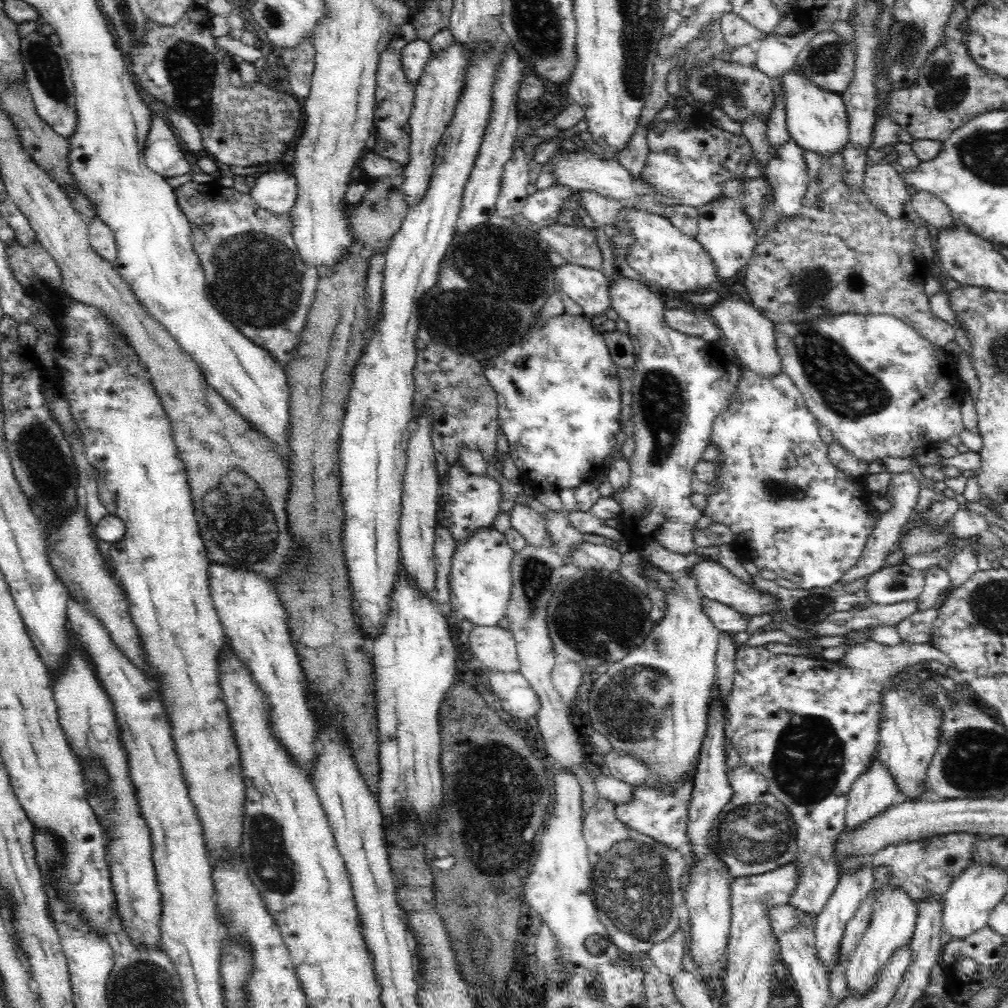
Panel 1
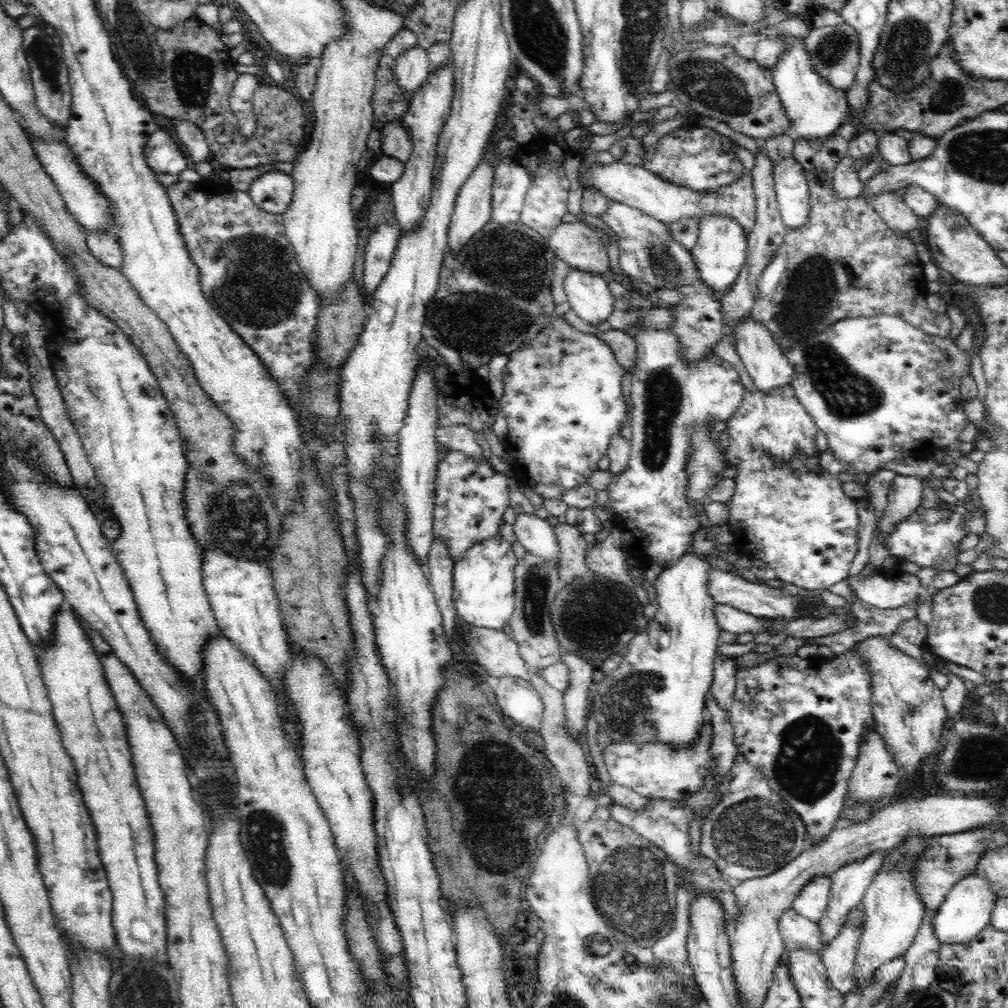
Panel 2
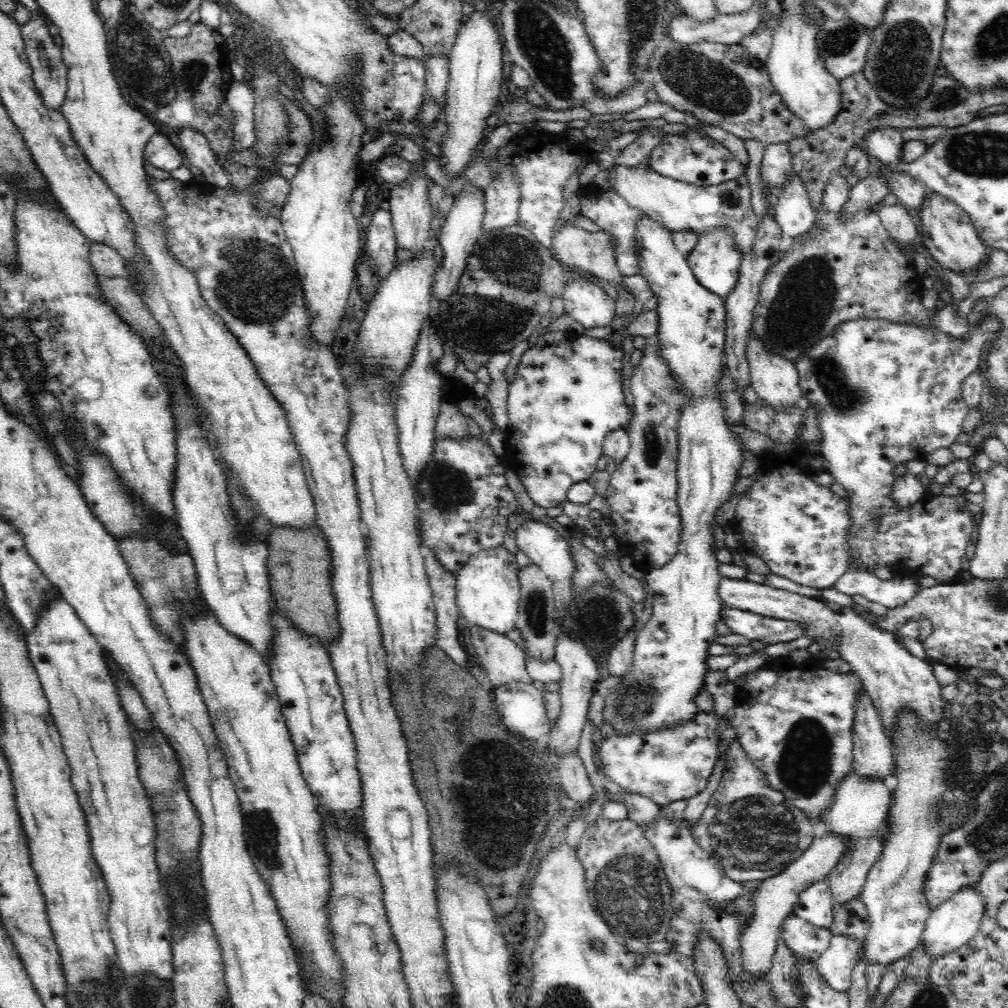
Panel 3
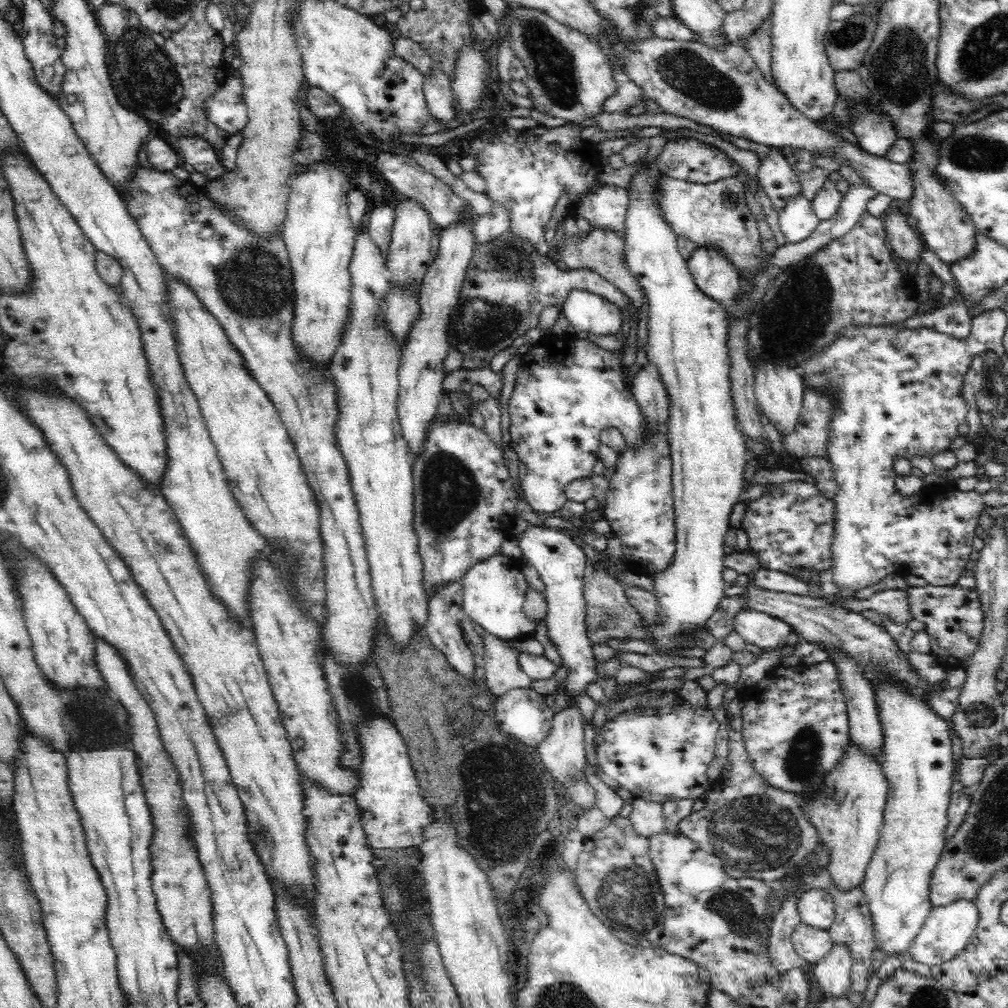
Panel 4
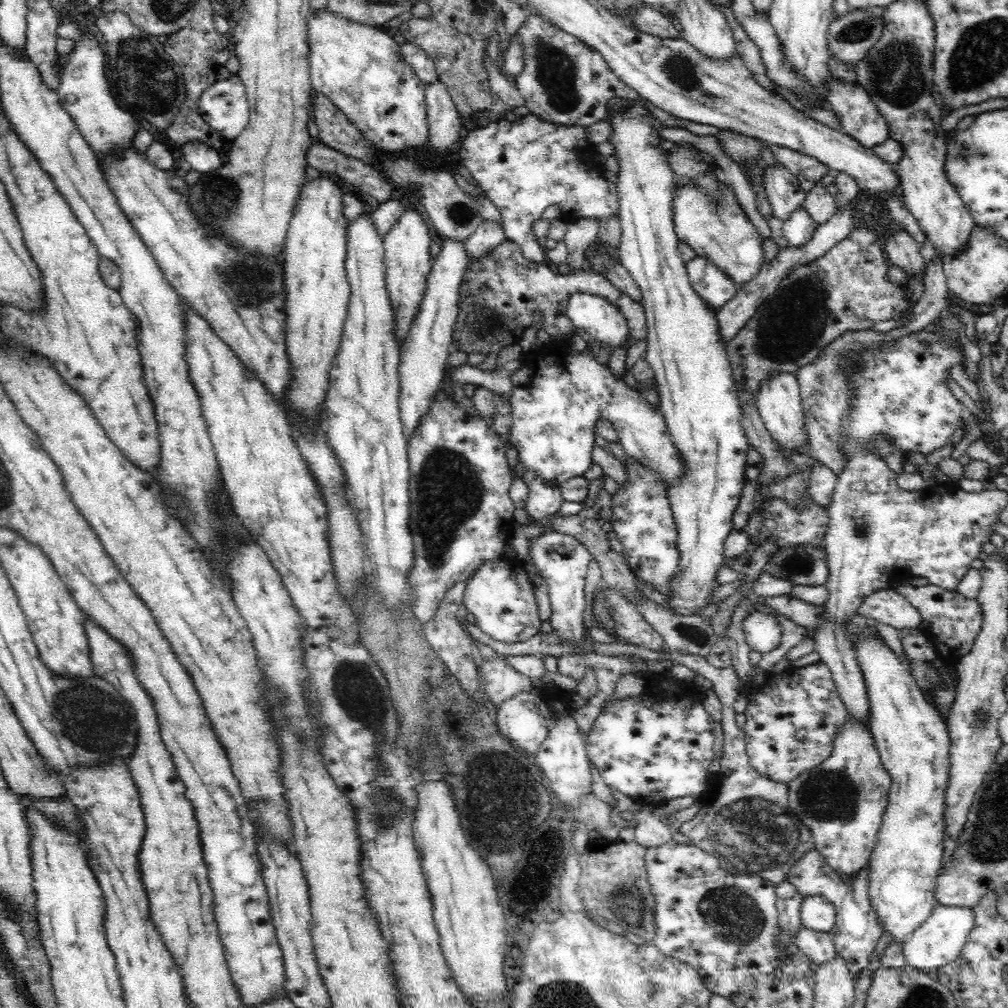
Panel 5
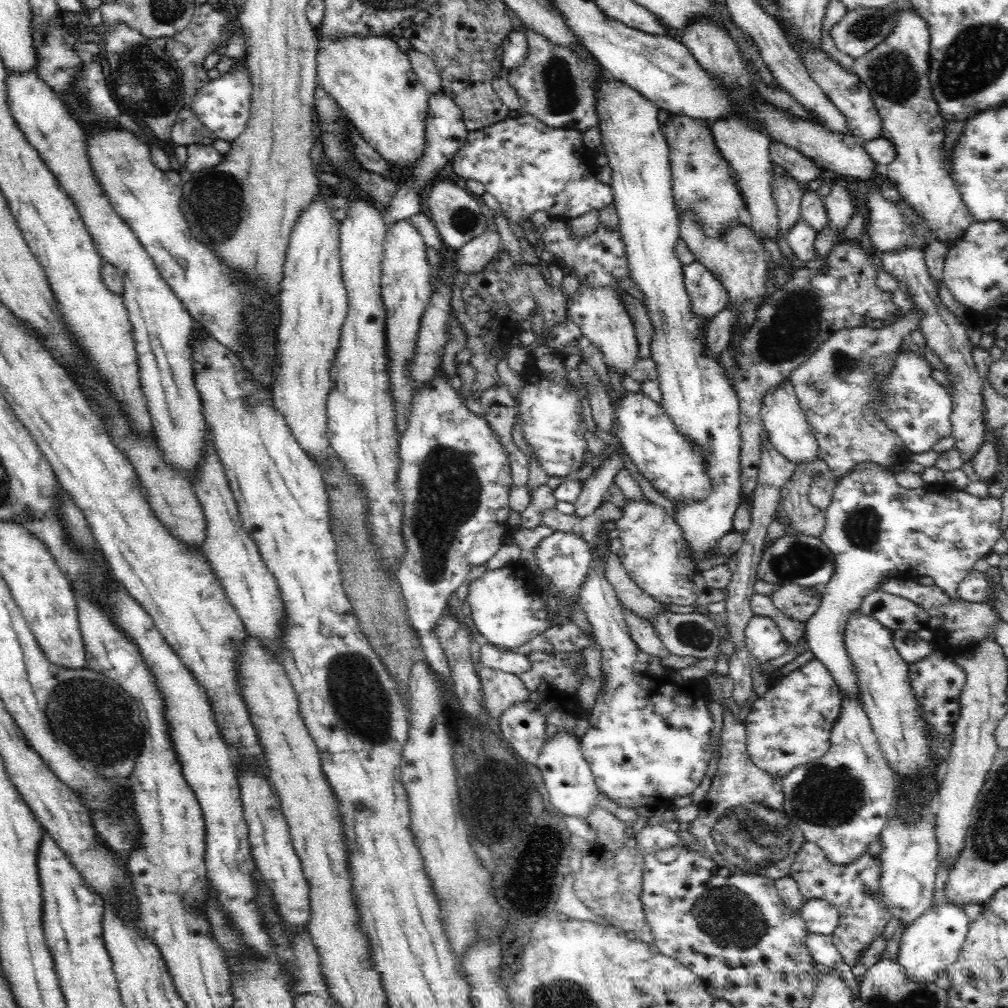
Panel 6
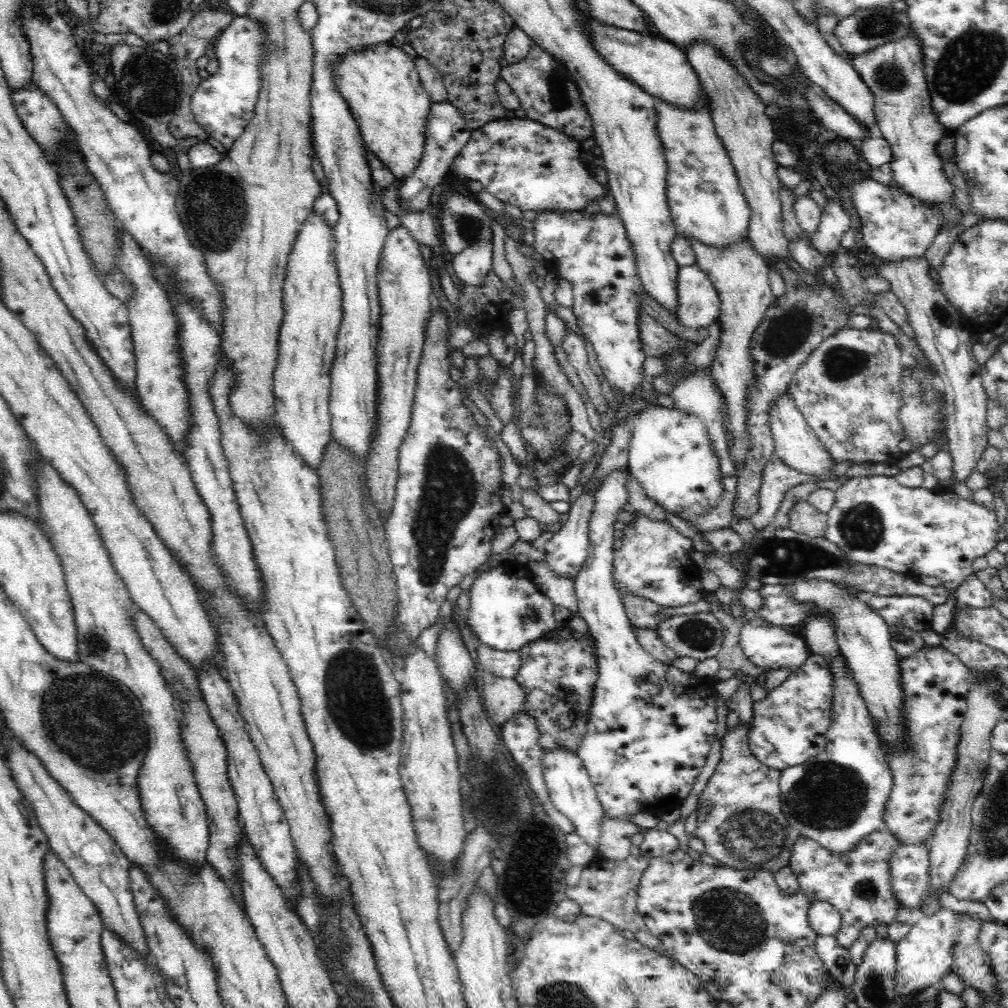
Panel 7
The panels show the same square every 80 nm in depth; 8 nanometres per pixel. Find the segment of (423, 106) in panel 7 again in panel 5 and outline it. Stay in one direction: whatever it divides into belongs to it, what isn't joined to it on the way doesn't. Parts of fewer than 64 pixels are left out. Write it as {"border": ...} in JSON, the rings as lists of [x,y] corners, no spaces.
{"border":[[[326,9],[315,15],[310,14],[308,30],[310,76],[314,92],[328,97],[381,155],[398,154],[399,157],[411,148],[426,145],[429,129],[425,84],[400,54],[400,46],[394,41],[392,32],[350,23]]]}

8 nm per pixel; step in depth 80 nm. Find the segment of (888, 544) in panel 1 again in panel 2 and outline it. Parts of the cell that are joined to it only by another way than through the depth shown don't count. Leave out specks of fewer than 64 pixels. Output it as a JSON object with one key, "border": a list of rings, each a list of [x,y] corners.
{"border":[[[914,476],[894,478],[887,493],[888,505],[879,523],[880,538],[890,534],[898,522],[921,505],[922,486],[923,480]]]}

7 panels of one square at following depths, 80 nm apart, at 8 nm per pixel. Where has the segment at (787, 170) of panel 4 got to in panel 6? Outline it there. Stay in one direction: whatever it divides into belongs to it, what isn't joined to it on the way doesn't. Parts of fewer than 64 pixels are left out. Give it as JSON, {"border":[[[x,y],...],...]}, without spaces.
{"border":[[[792,177],[773,178],[773,197],[778,207],[779,230],[785,234],[791,231],[800,219],[802,189]]]}

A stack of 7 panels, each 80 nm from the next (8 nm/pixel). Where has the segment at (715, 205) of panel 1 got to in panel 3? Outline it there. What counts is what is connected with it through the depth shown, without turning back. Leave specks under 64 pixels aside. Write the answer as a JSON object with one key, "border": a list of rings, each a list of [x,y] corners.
{"border":[[[724,229],[698,237],[697,245],[687,256],[687,263],[698,283],[722,297],[725,304],[739,279],[741,258],[734,237]]]}

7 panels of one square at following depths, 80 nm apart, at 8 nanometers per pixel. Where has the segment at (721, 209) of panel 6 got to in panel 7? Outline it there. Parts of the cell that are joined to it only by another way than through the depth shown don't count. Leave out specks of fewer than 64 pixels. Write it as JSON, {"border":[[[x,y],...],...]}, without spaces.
{"border":[[[658,98],[656,109],[656,131],[662,141],[664,159],[666,159],[666,205],[670,219],[674,221],[676,235],[694,239],[703,245],[716,249],[727,249],[732,245],[748,241],[748,227],[751,210],[742,192],[736,169],[726,152],[708,106],[696,106],[696,110],[672,106]]]}

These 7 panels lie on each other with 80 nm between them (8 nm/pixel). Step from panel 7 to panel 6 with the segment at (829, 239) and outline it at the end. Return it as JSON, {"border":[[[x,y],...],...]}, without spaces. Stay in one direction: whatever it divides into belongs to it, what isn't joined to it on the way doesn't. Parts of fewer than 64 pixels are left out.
{"border":[[[840,182],[831,187],[831,192],[826,197],[826,231],[842,234],[848,226],[848,222],[856,214],[848,197],[848,183]]]}

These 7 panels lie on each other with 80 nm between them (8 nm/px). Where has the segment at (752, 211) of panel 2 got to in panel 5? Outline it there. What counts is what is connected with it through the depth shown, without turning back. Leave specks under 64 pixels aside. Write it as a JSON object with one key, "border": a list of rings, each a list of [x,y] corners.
{"border":[[[676,180],[673,192],[673,221],[679,240],[690,245],[696,255],[714,263],[714,266],[726,273],[728,279],[732,279],[734,289],[741,289],[747,282],[754,280],[765,265],[762,258],[764,251],[763,240],[740,207],[732,187],[724,184],[718,211],[716,205],[710,203],[710,199],[704,195],[704,191],[692,187],[678,187],[677,181],[679,180]]]}

